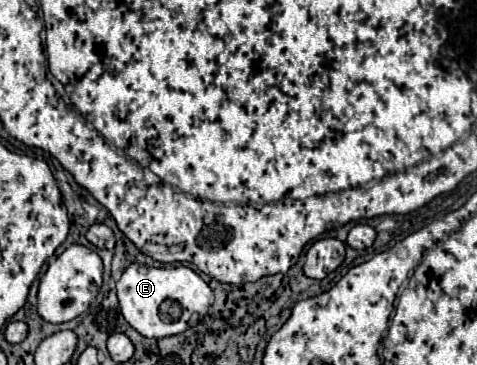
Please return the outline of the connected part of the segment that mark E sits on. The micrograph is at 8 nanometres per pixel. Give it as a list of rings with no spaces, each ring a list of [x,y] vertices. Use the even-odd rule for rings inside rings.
[[[132,264],[118,280],[116,290],[124,320],[146,338],[166,338],[196,326],[206,316],[206,304],[210,308],[214,300],[210,286],[188,266],[148,268],[142,264]]]

